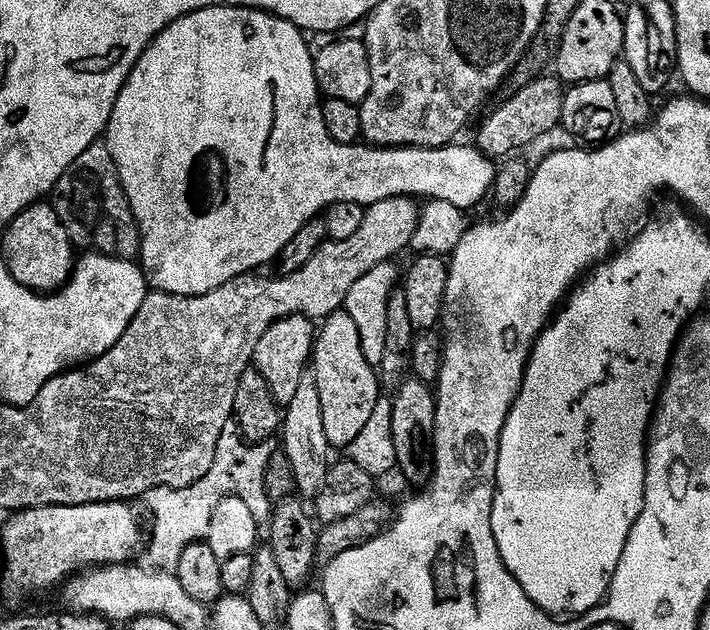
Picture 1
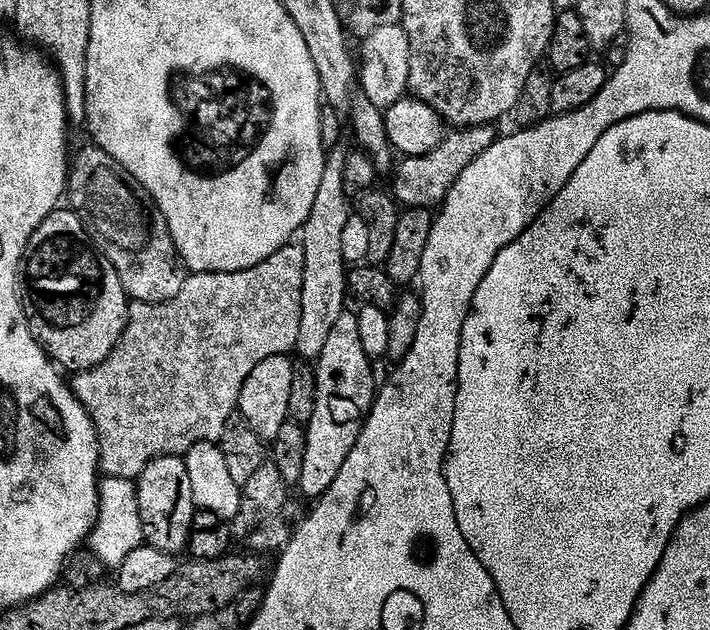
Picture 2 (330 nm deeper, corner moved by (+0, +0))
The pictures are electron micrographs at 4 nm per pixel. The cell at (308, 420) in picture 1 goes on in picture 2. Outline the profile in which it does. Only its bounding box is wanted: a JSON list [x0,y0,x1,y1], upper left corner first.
[295,146,350,362]

